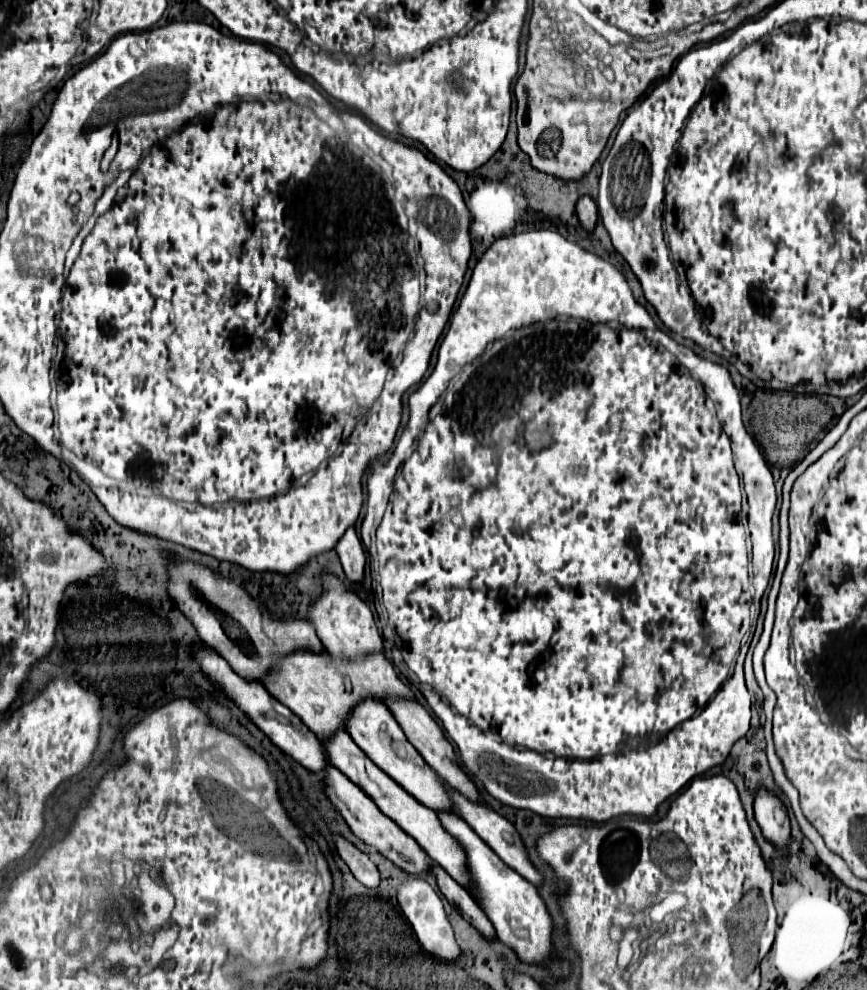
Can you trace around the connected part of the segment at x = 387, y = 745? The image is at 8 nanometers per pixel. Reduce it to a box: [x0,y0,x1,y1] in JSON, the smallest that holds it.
[345,697,451,809]

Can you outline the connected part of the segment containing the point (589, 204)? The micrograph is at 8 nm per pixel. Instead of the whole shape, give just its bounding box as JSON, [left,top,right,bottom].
[577,195,597,229]

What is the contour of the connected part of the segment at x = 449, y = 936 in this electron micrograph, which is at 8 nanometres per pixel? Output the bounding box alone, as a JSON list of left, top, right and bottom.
[397,879,459,959]

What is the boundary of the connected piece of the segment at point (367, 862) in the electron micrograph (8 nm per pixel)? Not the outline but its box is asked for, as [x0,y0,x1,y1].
[333,835,379,887]

